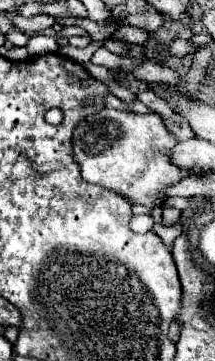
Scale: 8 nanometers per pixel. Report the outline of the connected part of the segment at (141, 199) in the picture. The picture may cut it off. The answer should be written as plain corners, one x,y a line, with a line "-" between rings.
103,109
79,121
73,131
73,153
81,165
81,177
149,209
161,207
159,195
163,195
163,187
183,179
183,171
171,163
171,147
175,143
177,139
167,131
157,113
137,115
131,111

